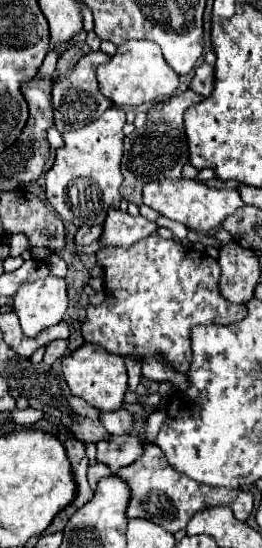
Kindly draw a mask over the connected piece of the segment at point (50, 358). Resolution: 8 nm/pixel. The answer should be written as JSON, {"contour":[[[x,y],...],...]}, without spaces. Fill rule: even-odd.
{"contour":[[[52,340],[46,348],[46,354],[44,354],[44,362],[48,366],[52,366],[58,358],[64,358],[68,354],[68,340]]]}

